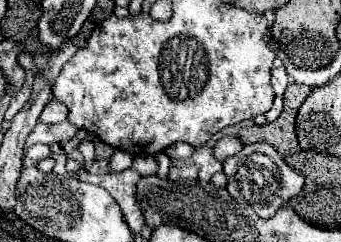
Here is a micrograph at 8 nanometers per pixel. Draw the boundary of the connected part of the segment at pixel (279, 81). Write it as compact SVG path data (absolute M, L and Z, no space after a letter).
M284 67L272 69L272 87L274 87L274 93L278 97L282 97L284 89L288 87L288 75L286 75L286 69Z

